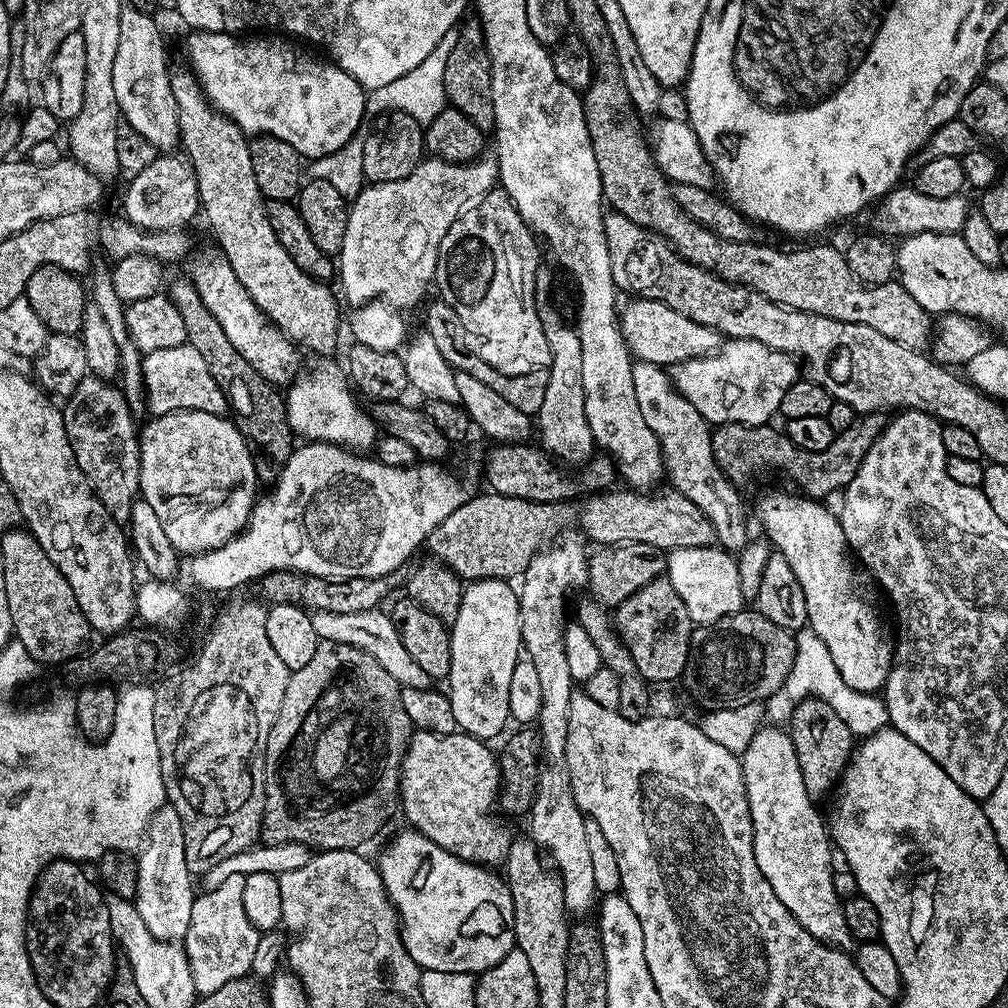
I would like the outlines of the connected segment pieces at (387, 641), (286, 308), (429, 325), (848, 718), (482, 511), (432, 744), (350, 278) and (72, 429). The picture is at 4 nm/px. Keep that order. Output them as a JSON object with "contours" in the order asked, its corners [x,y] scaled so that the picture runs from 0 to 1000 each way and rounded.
{"contours":[[[[372,605],[366,607],[355,607],[349,609],[335,609],[327,607],[311,606],[309,608],[312,617],[312,625],[317,635],[326,635],[327,637],[339,637],[343,641],[351,641],[379,661],[387,673],[394,675],[402,683],[424,683],[427,676],[423,665],[407,653],[403,646],[403,641],[399,641],[399,633],[395,633],[395,627],[391,625],[391,617],[388,610],[381,605]]],[[[182,70],[170,72],[173,101],[177,105],[179,143],[182,154],[190,162],[190,168],[194,171],[200,214],[206,217],[206,226],[210,229],[211,236],[218,241],[217,249],[232,268],[232,272],[236,272],[236,280],[244,284],[244,292],[248,292],[248,296],[262,309],[262,313],[291,341],[299,346],[307,345],[310,349],[329,351],[333,345],[333,336],[337,333],[337,306],[333,303],[332,292],[325,287],[326,283],[322,279],[313,278],[296,264],[292,264],[288,252],[280,248],[272,228],[268,228],[268,216],[264,216],[262,207],[264,199],[256,188],[256,180],[252,177],[252,161],[248,161],[250,145],[247,136],[231,119],[210,106],[189,70]]],[[[436,296],[430,298],[430,302],[421,310],[419,325],[420,328],[427,331],[427,335],[431,335],[431,340],[435,342],[438,355],[442,355],[445,363],[452,369],[461,369],[467,373],[472,373],[474,379],[482,379],[482,383],[486,383],[486,387],[494,387],[494,391],[498,391],[498,395],[502,395],[502,399],[506,399],[506,403],[525,411],[532,411],[541,394],[543,368],[535,365],[526,371],[503,373],[494,367],[490,367],[482,359],[478,359],[476,352],[470,348],[462,323],[458,323],[454,312],[450,312],[450,308],[446,308],[446,304],[441,298]]],[[[797,622],[789,628],[790,648],[788,661],[782,670],[781,686],[786,686],[790,692],[809,692],[815,695],[839,720],[843,720],[846,731],[860,732],[873,725],[881,718],[881,702],[872,689],[863,687],[852,687],[839,677],[835,677],[835,669],[831,669],[831,661],[827,661],[827,653],[823,653],[823,645],[819,645],[819,637],[808,629],[804,622]]],[[[480,486],[477,492],[465,491],[460,500],[446,510],[446,514],[438,514],[425,532],[423,544],[457,576],[507,576],[508,571],[516,573],[532,548],[541,543],[540,532],[551,533],[563,520],[563,508],[560,502],[556,498],[506,494]]],[[[455,724],[444,730],[410,725],[401,749],[401,758],[397,761],[395,798],[399,803],[399,810],[401,806],[402,812],[409,816],[406,818],[423,831],[427,831],[427,835],[438,839],[438,843],[477,859],[496,859],[504,849],[510,826],[499,817],[501,814],[490,805],[496,789],[496,756],[493,747],[484,742],[487,741],[481,735],[463,730]]],[[[480,153],[467,161],[441,161],[436,157],[422,157],[418,159],[417,164],[409,170],[403,177],[392,179],[391,181],[368,183],[360,186],[346,203],[346,209],[343,222],[343,233],[340,237],[340,246],[335,252],[335,278],[341,290],[342,296],[349,302],[348,305],[354,306],[360,302],[365,302],[369,298],[377,297],[383,299],[387,305],[394,308],[409,306],[416,300],[424,286],[430,285],[433,276],[433,261],[435,252],[438,244],[438,236],[442,236],[442,228],[450,224],[450,220],[456,215],[461,206],[473,202],[476,197],[489,189],[493,186],[496,170],[492,164],[491,154]]],[[[87,371],[64,401],[63,422],[77,462],[101,502],[105,502],[116,520],[126,521],[131,499],[139,492],[139,434],[126,393],[114,380]]]]}

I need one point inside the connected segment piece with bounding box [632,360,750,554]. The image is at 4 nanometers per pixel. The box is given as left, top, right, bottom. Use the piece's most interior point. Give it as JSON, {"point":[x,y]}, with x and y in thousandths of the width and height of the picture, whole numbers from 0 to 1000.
{"point":[680,435]}

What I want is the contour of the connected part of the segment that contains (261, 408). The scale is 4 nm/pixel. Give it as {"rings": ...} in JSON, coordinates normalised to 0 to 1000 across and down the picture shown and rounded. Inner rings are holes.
{"rings":[[[180,276],[170,282],[171,279],[166,283],[165,293],[177,306],[177,313],[181,315],[187,332],[187,341],[192,343],[196,351],[200,351],[200,356],[204,359],[208,371],[212,371],[214,378],[219,383],[224,383],[226,404],[235,427],[241,431],[246,440],[254,463],[255,477],[263,482],[273,480],[292,443],[292,430],[286,418],[283,394],[279,386],[260,375],[260,371],[256,371],[256,367],[252,367],[252,363],[248,363],[248,359],[244,359],[244,355],[240,355],[240,351],[232,347],[228,335],[224,335],[224,327],[220,327],[220,323],[216,323],[216,315],[212,315],[212,312],[204,308],[189,278]]]}

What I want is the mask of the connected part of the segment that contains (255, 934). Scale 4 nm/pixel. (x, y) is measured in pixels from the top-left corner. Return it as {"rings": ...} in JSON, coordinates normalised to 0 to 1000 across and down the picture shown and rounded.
{"rings":[[[228,867],[220,879],[207,885],[199,884],[190,894],[188,919],[181,939],[187,947],[192,978],[198,988],[212,986],[212,982],[220,982],[224,974],[239,972],[250,963],[249,954],[260,926],[250,918],[244,909],[244,899],[240,899],[241,878],[242,870]]]}

